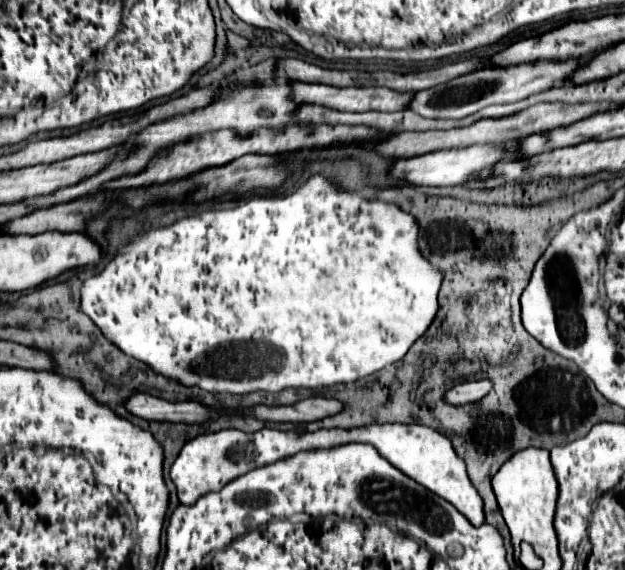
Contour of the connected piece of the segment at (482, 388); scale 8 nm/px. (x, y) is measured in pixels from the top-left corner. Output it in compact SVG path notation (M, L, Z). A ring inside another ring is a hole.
M476 380L476 382L464 382L454 386L454 390L446 392L446 402L450 404L470 404L478 402L492 390L492 380Z

